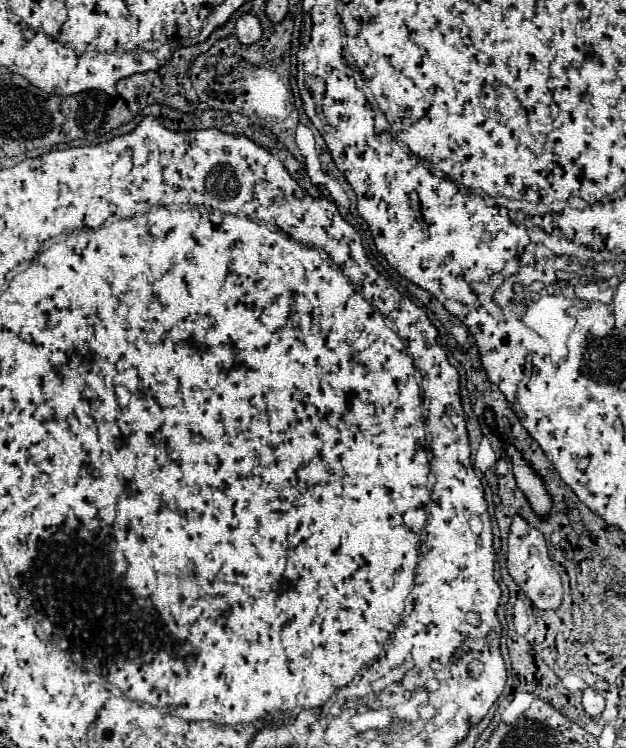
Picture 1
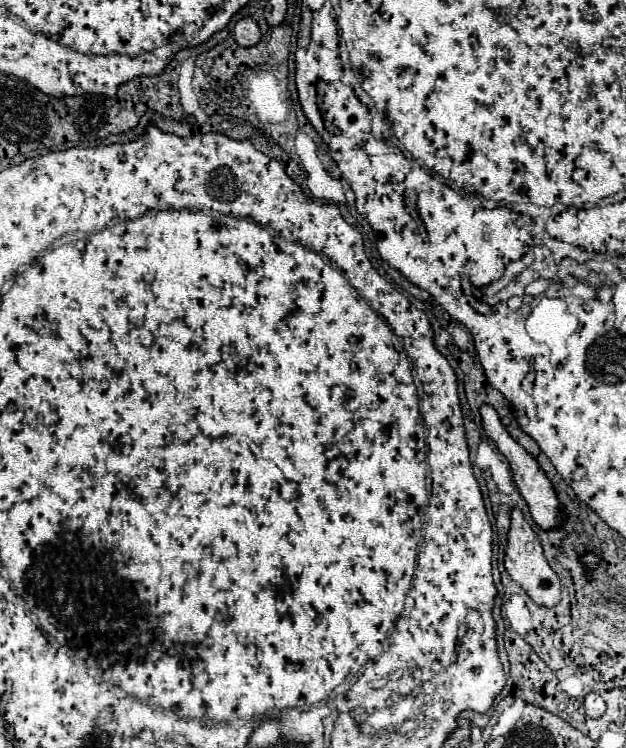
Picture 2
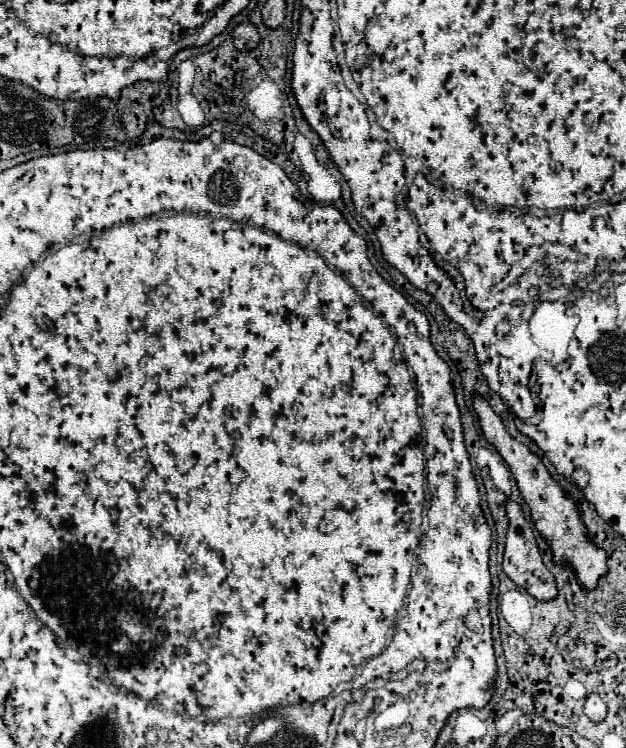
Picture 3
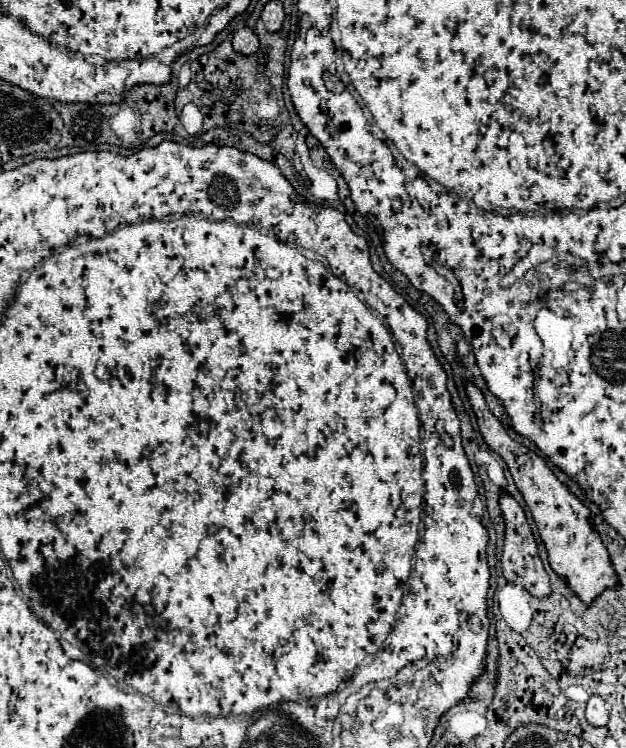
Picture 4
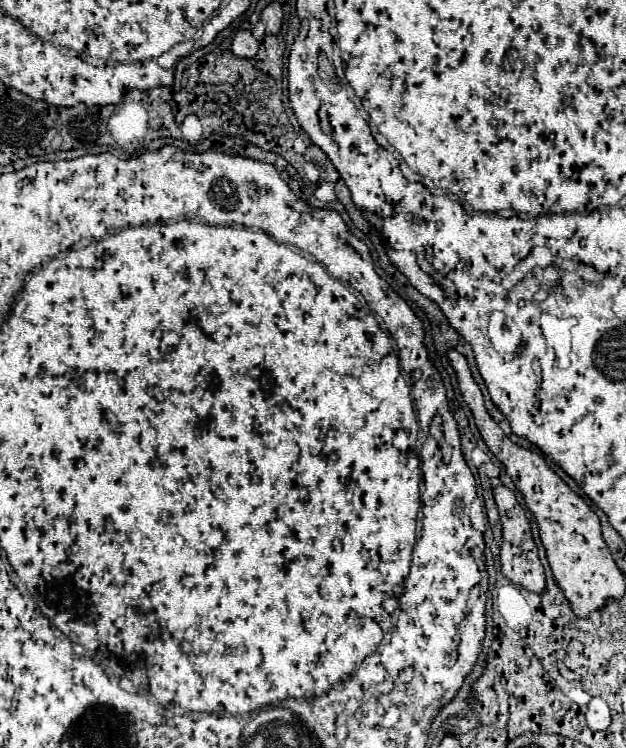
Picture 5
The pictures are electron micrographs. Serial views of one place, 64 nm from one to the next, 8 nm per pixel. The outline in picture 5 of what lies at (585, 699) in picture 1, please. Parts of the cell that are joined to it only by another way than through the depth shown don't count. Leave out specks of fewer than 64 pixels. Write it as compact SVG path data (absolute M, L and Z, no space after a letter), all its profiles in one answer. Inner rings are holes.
M594 696L590 700L586 710L586 722L592 730L606 730L610 726L610 708L600 696Z

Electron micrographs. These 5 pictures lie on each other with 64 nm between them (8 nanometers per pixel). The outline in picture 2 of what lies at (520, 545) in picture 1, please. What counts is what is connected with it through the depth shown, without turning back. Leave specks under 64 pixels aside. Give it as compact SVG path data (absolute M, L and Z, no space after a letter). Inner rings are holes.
M514 510L512 512L512 526L510 526L510 532L508 532L508 546L506 546L506 558L504 558L504 566L510 574L510 578L520 584L526 594L538 604L538 606L544 606L544 608L550 608L550 606L556 606L560 602L560 578L556 576L556 572L550 568L550 564L546 562L546 556L544 556L544 550L542 550L542 544L538 540L538 534L532 530L532 526L524 520L522 512L520 510Z

